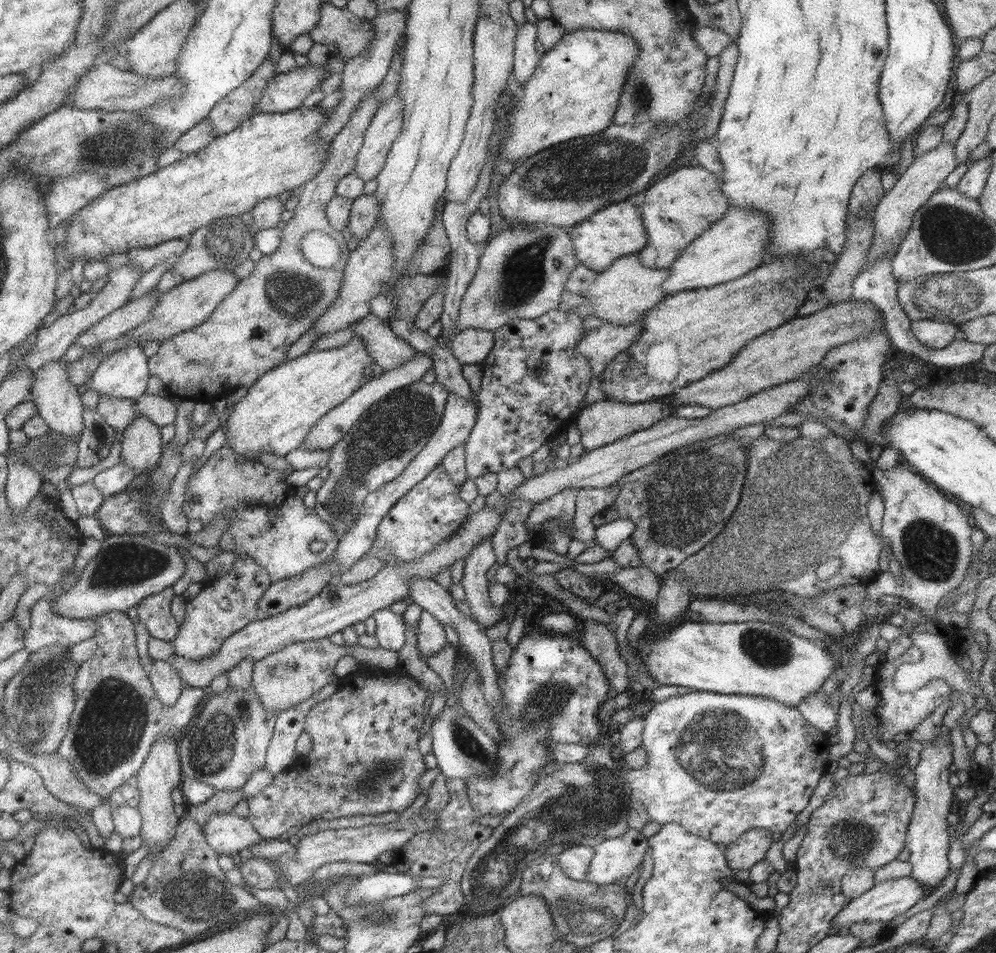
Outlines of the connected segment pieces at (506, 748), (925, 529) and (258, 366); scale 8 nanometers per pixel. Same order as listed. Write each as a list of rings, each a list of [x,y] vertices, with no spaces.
[[[537,630],[525,631],[518,640],[515,648],[511,650],[507,668],[497,674],[497,687],[503,693],[503,700],[492,711],[493,719],[497,723],[497,729],[501,731],[503,741],[498,744],[498,766],[500,768],[495,775],[487,777],[472,777],[463,779],[465,782],[469,801],[476,810],[483,815],[499,815],[509,813],[520,801],[529,794],[531,788],[536,785],[542,776],[538,773],[552,760],[546,752],[549,740],[570,744],[589,746],[597,742],[602,736],[603,727],[597,718],[598,708],[602,702],[610,698],[614,691],[611,690],[607,678],[603,676],[603,668],[588,650],[581,646],[580,642],[565,635],[551,635]]]
[[[895,464],[888,470],[871,468],[874,486],[880,486],[880,498],[883,503],[881,535],[890,542],[893,561],[899,562],[899,576],[883,570],[873,583],[865,585],[865,597],[877,599],[877,596],[891,595],[904,598],[911,602],[913,609],[918,611],[929,622],[937,623],[937,603],[949,590],[957,588],[965,577],[965,570],[974,554],[971,544],[971,526],[965,513],[949,500],[949,497],[936,486],[927,483],[915,473],[911,473],[900,464]]]
[[[373,88],[369,94],[361,98],[357,108],[349,114],[349,120],[345,126],[339,130],[332,138],[331,151],[319,169],[317,175],[303,183],[299,192],[299,201],[295,208],[291,210],[292,217],[280,230],[280,243],[277,250],[271,254],[263,256],[254,264],[253,271],[245,279],[239,280],[230,294],[227,294],[213,313],[199,326],[185,330],[173,337],[164,339],[159,344],[156,354],[149,357],[148,371],[151,376],[156,376],[161,380],[166,391],[179,399],[191,400],[212,400],[215,398],[225,398],[233,393],[238,387],[248,389],[253,385],[263,373],[277,366],[285,360],[286,351],[295,341],[313,325],[313,322],[333,303],[337,298],[338,289],[341,287],[343,262],[335,262],[329,269],[315,268],[303,257],[301,253],[300,240],[307,232],[317,231],[329,234],[345,254],[345,260],[350,255],[347,249],[347,242],[343,239],[341,231],[331,228],[326,216],[325,205],[335,196],[335,185],[337,181],[349,174],[355,167],[355,155],[361,148],[365,129],[377,110],[377,88]]]

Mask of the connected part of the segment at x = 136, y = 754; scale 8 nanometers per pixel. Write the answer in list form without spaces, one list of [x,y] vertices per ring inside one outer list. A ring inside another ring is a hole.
[[[109,611],[101,613],[97,616],[97,623],[95,623],[95,631],[93,631],[93,638],[97,642],[97,649],[93,650],[91,657],[82,662],[73,677],[73,694],[75,694],[75,706],[73,712],[69,717],[69,726],[65,736],[59,743],[59,747],[55,753],[63,758],[67,763],[70,762],[73,775],[96,796],[101,798],[109,797],[113,790],[116,790],[121,784],[124,784],[129,778],[136,777],[137,772],[143,765],[145,758],[148,756],[148,751],[151,749],[153,743],[162,737],[175,737],[176,734],[182,734],[187,729],[187,724],[193,720],[195,716],[195,708],[197,708],[197,702],[201,702],[205,698],[205,690],[195,687],[187,687],[180,692],[179,698],[171,704],[171,706],[164,706],[159,702],[154,690],[151,687],[150,680],[147,678],[147,673],[139,664],[139,656],[137,655],[137,649],[135,649],[135,636],[134,636],[134,622],[131,622],[124,611]]]

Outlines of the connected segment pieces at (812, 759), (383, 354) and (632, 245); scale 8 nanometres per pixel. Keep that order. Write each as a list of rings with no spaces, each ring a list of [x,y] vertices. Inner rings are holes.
[[[691,690],[679,696],[670,696],[655,705],[645,713],[644,729],[642,730],[642,748],[646,753],[646,766],[638,770],[627,769],[624,773],[626,785],[630,790],[632,800],[638,801],[644,809],[650,822],[659,825],[675,823],[695,836],[713,841],[714,843],[729,844],[739,838],[746,830],[761,828],[769,832],[782,833],[787,825],[796,820],[796,816],[807,805],[814,787],[824,775],[827,768],[827,748],[829,748],[828,734],[819,732],[815,726],[805,722],[800,712],[793,706],[783,706],[773,698],[763,696],[747,696],[741,694],[717,694]]]
[[[370,313],[356,323],[353,337],[361,340],[369,358],[383,371],[399,367],[405,360],[418,353],[417,350],[414,351],[405,342],[402,342],[388,325],[380,322]]]
[[[638,199],[633,202],[619,201],[603,207],[568,229],[568,234],[573,242],[573,254],[577,264],[595,273],[601,273],[617,258],[636,254],[647,245],[647,232],[641,222]]]

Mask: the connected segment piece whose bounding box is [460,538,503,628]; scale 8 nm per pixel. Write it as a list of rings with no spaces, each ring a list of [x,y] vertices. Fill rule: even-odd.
[[[489,538],[479,542],[464,558],[463,576],[461,586],[473,620],[482,628],[493,626],[503,617],[501,607],[489,601],[488,580],[485,572],[496,565],[496,556],[492,551]]]

